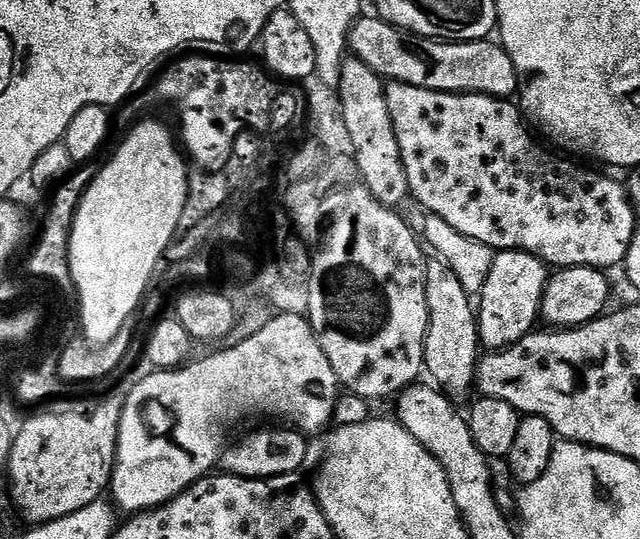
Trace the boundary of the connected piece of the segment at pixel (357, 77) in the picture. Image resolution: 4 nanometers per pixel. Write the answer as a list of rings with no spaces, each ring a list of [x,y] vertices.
[[[345,56],[341,64],[341,75],[338,84],[335,87],[337,95],[340,98],[341,118],[343,124],[347,126],[347,134],[351,136],[354,145],[354,152],[351,162],[357,165],[357,174],[360,185],[365,186],[371,192],[371,196],[375,196],[375,200],[379,200],[390,208],[400,207],[400,202],[407,198],[409,193],[409,185],[405,176],[405,169],[401,164],[401,153],[399,146],[395,140],[395,128],[393,127],[393,118],[387,108],[385,100],[386,83],[375,72],[371,72],[371,68],[367,68],[367,64],[363,64],[359,59],[352,56]]]

